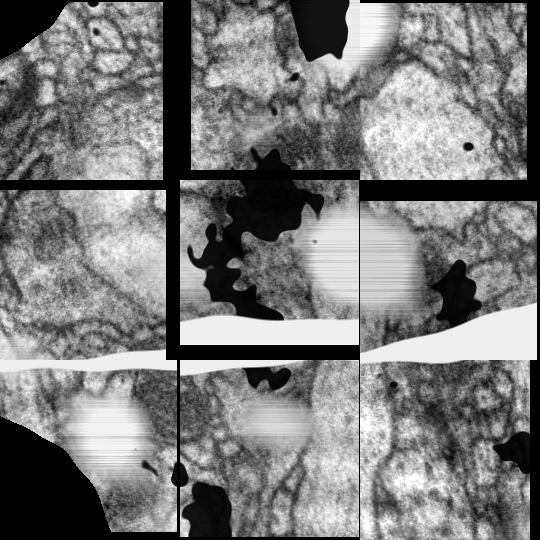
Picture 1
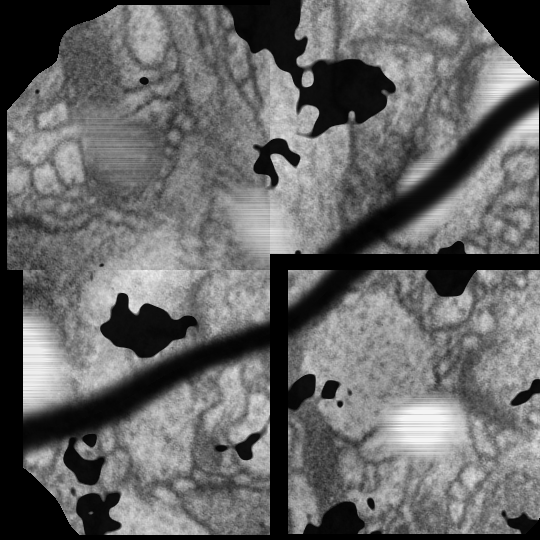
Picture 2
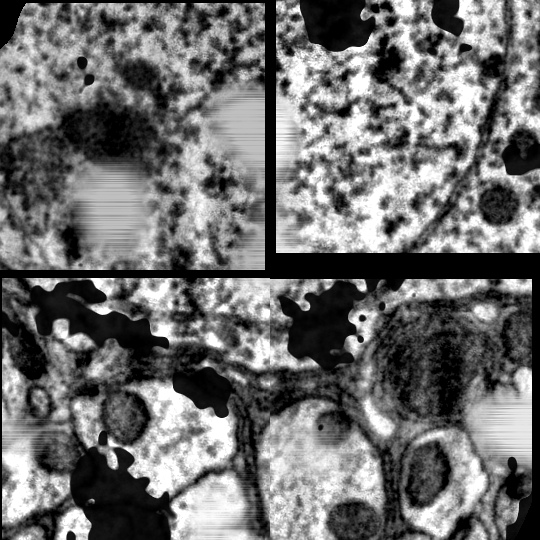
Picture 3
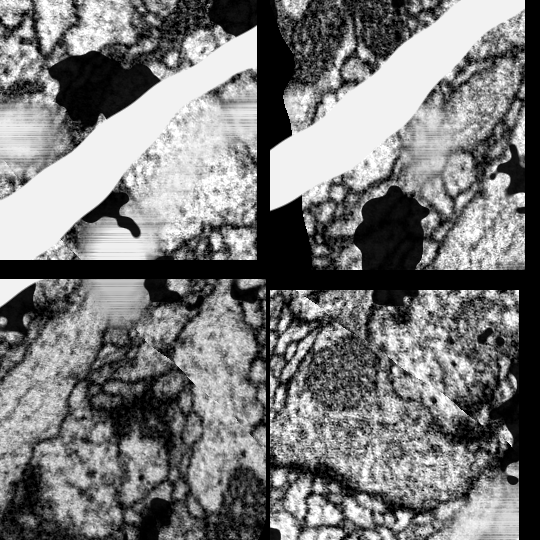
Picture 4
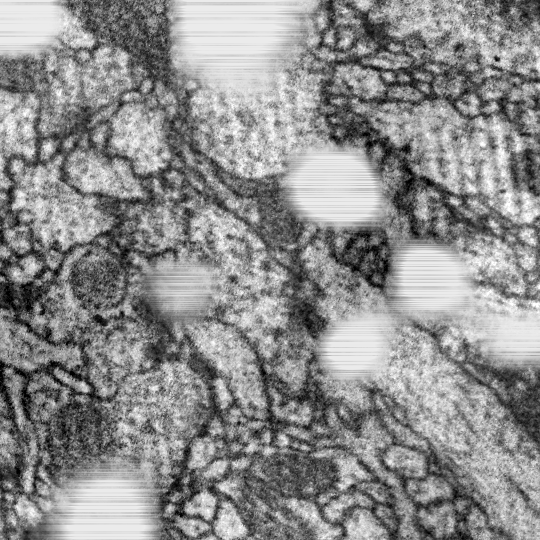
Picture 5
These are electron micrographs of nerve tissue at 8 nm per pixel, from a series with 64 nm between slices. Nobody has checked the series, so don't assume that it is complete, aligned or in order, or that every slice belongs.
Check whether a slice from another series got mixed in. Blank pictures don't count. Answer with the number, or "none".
3

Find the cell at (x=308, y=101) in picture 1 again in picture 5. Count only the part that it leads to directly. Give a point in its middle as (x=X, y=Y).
(x=92, y=173)

